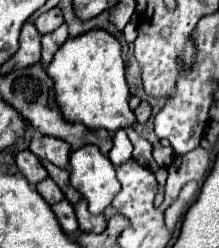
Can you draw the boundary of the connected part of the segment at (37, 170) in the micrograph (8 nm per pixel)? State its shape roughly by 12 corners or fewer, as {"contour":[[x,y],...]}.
{"contour":[[20,151],[16,165],[30,185],[48,177],[32,151]]}

